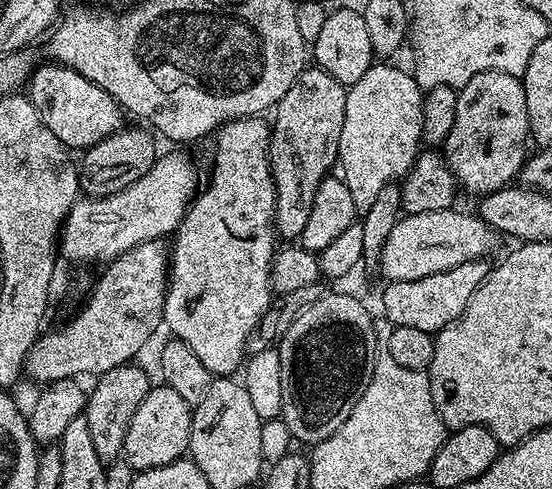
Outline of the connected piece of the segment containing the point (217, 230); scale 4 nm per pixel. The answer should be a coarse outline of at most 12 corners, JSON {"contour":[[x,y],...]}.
{"contour":[[270,124],[214,134],[162,324],[216,378],[273,300]]}

